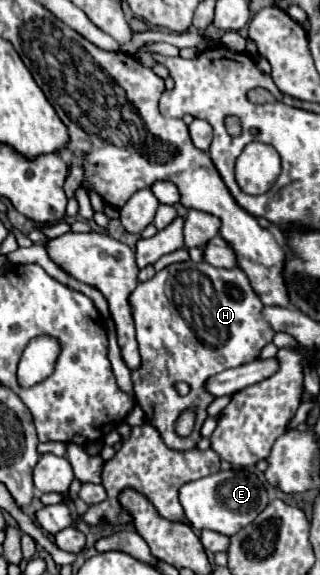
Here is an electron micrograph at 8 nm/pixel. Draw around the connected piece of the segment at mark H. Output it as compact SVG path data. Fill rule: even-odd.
M187 260L187 262L171 264L163 268L151 280L141 282L135 288L135 292L131 294L131 306L133 306L133 318L135 318L137 342L139 342L139 354L141 354L141 366L131 372L135 400L143 408L147 422L151 422L159 430L163 442L171 450L191 450L201 440L201 426L209 416L207 406L215 400L215 396L205 390L205 382L227 368L237 368L257 360L263 346L267 346L273 340L275 330L263 318L261 314L263 302L253 292L247 274L241 268L231 268L231 270L215 268L207 262L195 264L193 260ZM175 382L187 382L191 386L191 392L187 396L179 396L177 390L173 388ZM191 406L197 408L195 430L191 436L179 438L173 430L175 420L185 408L191 408Z

